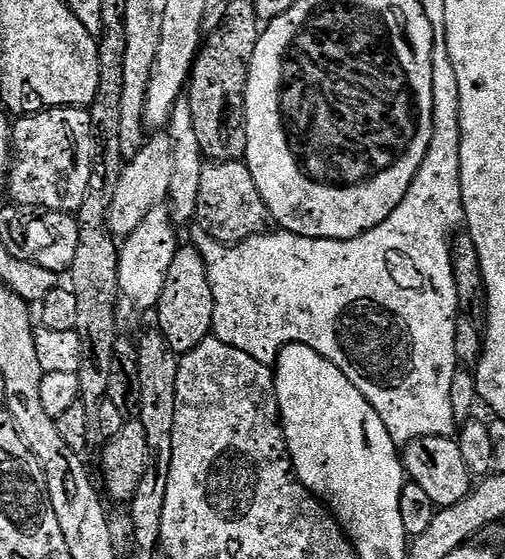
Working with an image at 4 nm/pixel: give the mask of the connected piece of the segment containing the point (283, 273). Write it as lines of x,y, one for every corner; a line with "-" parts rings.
433,33
433,48
435,53
431,53
431,94
435,96
435,105
433,106
433,132
431,133
431,145
427,145
427,157
423,157
423,165
419,165
419,173
415,173
415,181
411,181
411,189
407,189
407,197
403,197
403,201
399,201
399,205
395,209
395,213
391,213
391,217
387,217
387,221
383,221
379,225
375,225
375,229
371,229
367,233
363,233
354,239
312,239
311,237
303,237
302,235
292,235
290,231
280,229
274,230
267,235
256,235
242,243
234,243
226,245
224,243
216,243
206,231
194,230
192,246
196,247
197,252
203,257
203,261
207,265
207,275
211,281
211,293
213,294
213,304
215,305
215,313
213,314
213,330
212,334
219,341
223,341
227,345
235,345
235,349
243,349
243,353
251,353
251,357
255,357
255,361
260,363
276,364
279,353
287,345
292,343
302,343
311,349
315,349
315,353
319,353
327,361
331,361
331,365
335,365
347,377
347,381
351,381
351,385
355,385
355,389
359,389
359,393
363,393
363,397
375,409
375,413
379,413
379,417
383,421
383,425
391,433
394,443
404,445
412,441
412,439
422,439
423,437
435,437
436,435
452,436
455,431
455,420
451,413
451,381
455,370
455,360
453,357
453,346
455,345
455,325
459,318
459,308
457,306
457,290
455,289
455,273
453,272
453,248
451,240
458,234
457,226
460,228
465,222
465,210
463,209
463,193
461,192
461,162
459,161
459,149
461,148
461,118
459,117
459,77
455,77
455,61
451,61
451,53
447,49
447,33

